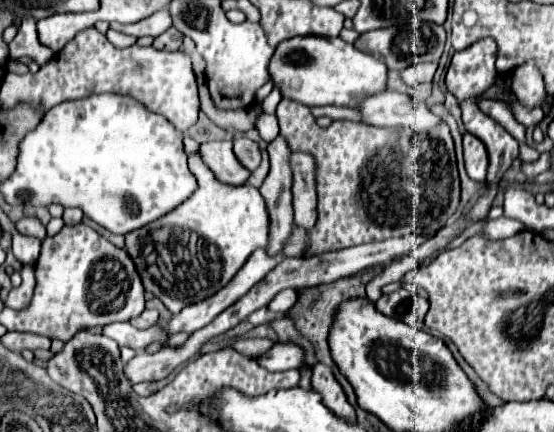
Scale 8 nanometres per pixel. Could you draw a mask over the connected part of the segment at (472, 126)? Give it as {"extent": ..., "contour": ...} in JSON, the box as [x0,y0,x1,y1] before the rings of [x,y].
{"extent":[459,97,519,221],"contour":[[[465,97],[465,99],[459,101],[459,107],[461,107],[461,113],[463,113],[463,125],[465,125],[465,129],[467,129],[469,133],[477,135],[477,137],[485,143],[485,147],[487,147],[487,151],[489,151],[489,173],[487,173],[489,189],[487,189],[487,195],[483,195],[483,197],[475,203],[475,207],[471,209],[471,213],[469,213],[469,219],[471,219],[471,221],[477,221],[477,219],[487,217],[487,213],[489,213],[489,209],[491,209],[491,203],[493,203],[493,197],[495,197],[495,193],[497,193],[497,183],[501,181],[501,175],[503,175],[503,173],[507,171],[507,167],[519,157],[519,143],[509,135],[509,131],[505,131],[505,127],[501,127],[495,119],[491,119],[489,115],[485,115],[485,113],[479,109],[477,99]]]}

